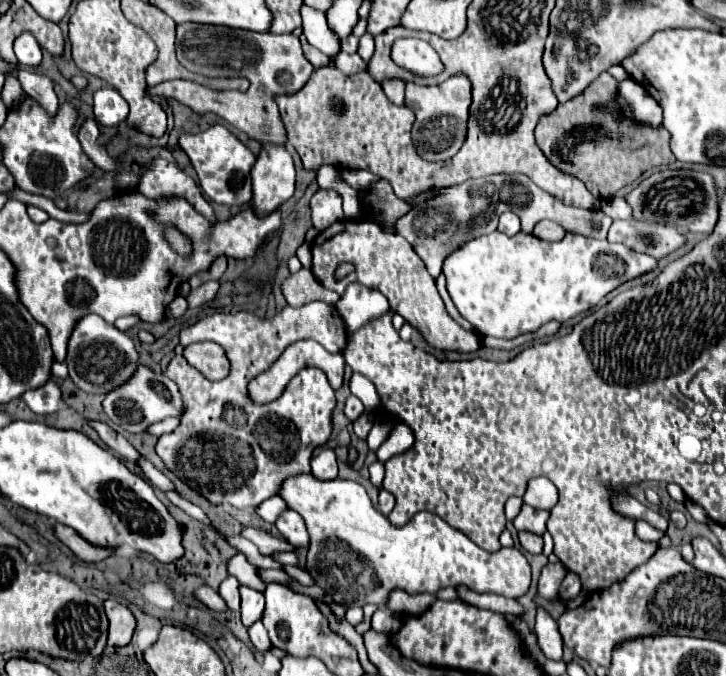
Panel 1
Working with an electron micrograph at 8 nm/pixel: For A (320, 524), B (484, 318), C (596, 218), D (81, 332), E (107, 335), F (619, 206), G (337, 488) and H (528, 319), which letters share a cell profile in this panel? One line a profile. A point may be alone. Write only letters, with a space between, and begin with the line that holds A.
A G
B H
C
D E
F

